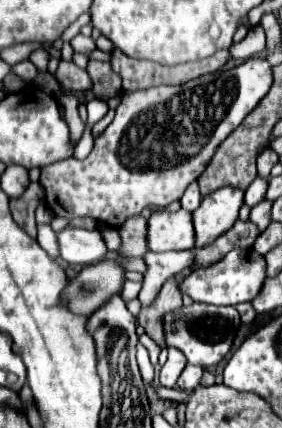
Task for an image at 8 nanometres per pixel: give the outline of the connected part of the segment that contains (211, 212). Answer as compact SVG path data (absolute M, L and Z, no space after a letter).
M224 186L202 198L202 204L192 212L196 246L206 246L224 234L236 220L244 204L244 192L234 186Z

